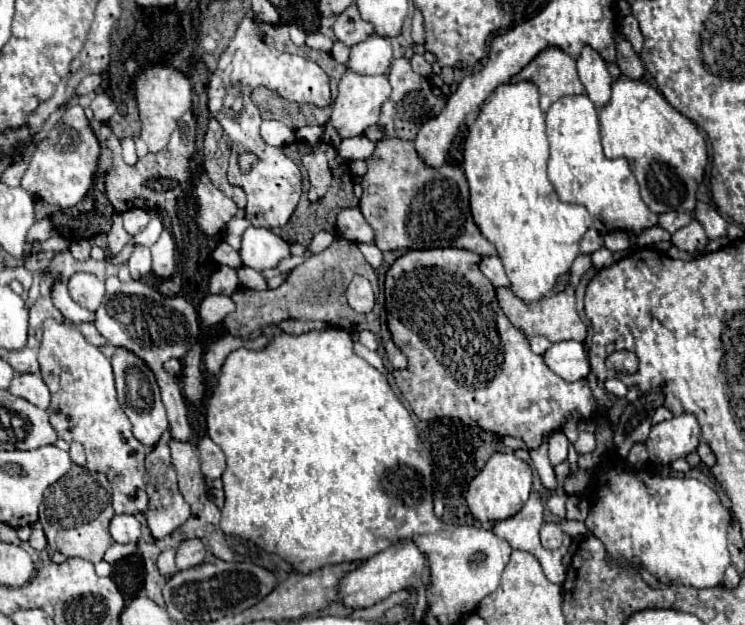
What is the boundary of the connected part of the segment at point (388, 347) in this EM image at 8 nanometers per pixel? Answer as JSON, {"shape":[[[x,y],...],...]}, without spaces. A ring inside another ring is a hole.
{"shape":[[[385,342],[385,352],[387,352],[387,360],[393,364],[393,368],[405,368],[407,366],[405,354],[393,342]]]}

